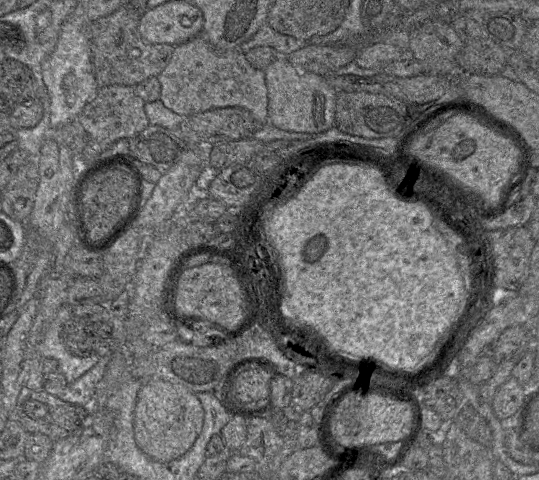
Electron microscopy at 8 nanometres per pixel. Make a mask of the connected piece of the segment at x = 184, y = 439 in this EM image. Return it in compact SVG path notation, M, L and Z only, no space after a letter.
M147 379L135 404L134 434L138 447L158 462L170 462L184 455L195 443L204 423L204 409L197 394L180 384Z

